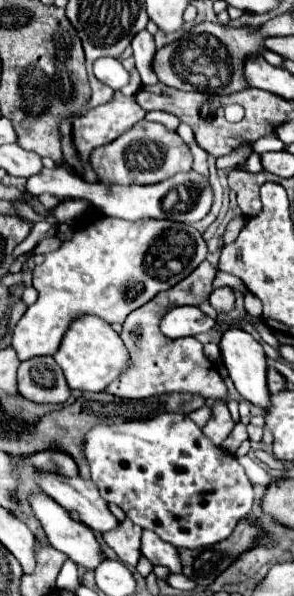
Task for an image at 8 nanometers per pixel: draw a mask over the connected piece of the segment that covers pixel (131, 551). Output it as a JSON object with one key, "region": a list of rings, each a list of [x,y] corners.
{"region":[[[129,518],[119,522],[117,530],[101,534],[105,544],[119,556],[119,560],[127,566],[137,566],[141,558],[139,540],[141,540],[141,528],[135,526]]]}

